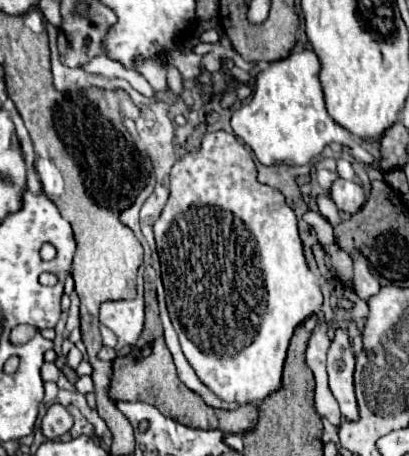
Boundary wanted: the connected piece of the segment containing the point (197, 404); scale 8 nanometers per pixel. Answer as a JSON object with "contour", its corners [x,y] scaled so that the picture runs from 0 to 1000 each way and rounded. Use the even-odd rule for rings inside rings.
{"contour":[[[359,649],[359,693],[355,693],[355,719],[340,746],[340,759],[325,763],[325,772],[306,785],[276,789],[276,825],[271,825],[271,846],[267,846],[267,873],[276,882],[359,882],[384,890],[394,908],[443,925],[447,934],[472,934],[491,943],[540,943],[550,952],[594,952],[609,947],[628,934],[628,890],[623,886],[599,886],[584,890],[579,899],[526,899],[511,895],[477,860],[452,851],[428,816],[423,785],[403,759],[399,746],[399,724],[394,711],[379,706],[389,702],[389,680],[384,680],[384,658],[374,649]]]}

